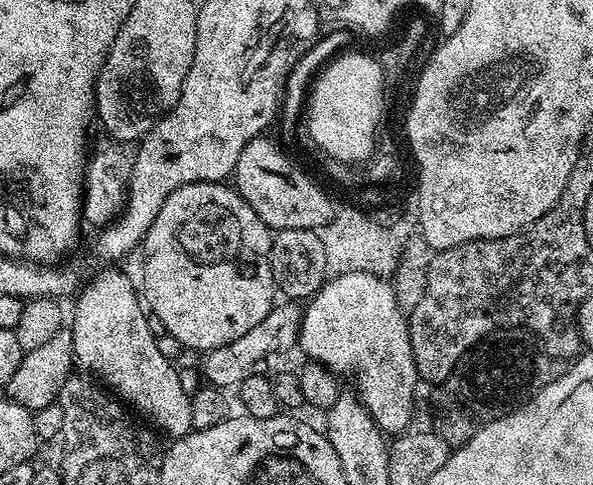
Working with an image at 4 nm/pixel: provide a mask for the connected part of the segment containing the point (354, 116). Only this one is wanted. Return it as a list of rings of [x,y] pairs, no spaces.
[[[349,52],[340,53],[338,56],[331,58],[329,62],[321,70],[314,79],[313,85],[310,87],[309,94],[313,98],[311,101],[311,134],[314,138],[319,138],[322,146],[327,146],[327,150],[331,154],[339,154],[339,158],[359,158],[359,154],[367,154],[367,150],[371,150],[371,137],[375,131],[375,122],[379,122],[379,66],[375,66],[375,56],[368,54],[347,54]]]

